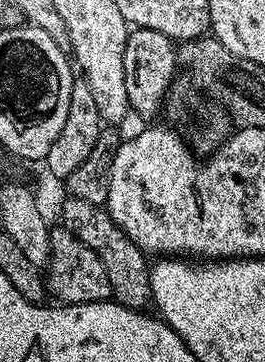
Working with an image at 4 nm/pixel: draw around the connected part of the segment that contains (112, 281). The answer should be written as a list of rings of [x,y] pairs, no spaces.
[[[70,197],[64,200],[62,226],[72,231],[82,243],[89,245],[89,249],[93,249],[97,257],[101,257],[101,265],[105,265],[114,302],[120,303],[123,307],[146,308],[143,306],[148,306],[151,297],[151,274],[145,252],[116,225],[106,206]]]

